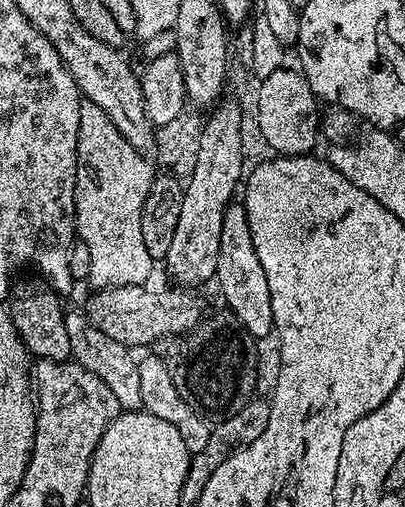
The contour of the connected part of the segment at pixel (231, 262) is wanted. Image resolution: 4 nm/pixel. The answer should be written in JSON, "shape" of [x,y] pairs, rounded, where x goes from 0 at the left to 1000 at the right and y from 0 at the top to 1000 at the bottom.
{"shape":[[[548,438],[528,552],[541,562],[541,578],[563,615],[617,667],[637,669],[677,655],[669,574],[662,572],[657,542],[630,497],[615,440],[605,442],[605,452],[556,452],[556,440]]]}

